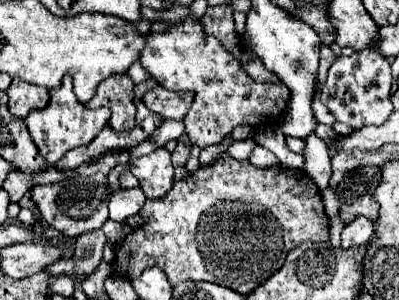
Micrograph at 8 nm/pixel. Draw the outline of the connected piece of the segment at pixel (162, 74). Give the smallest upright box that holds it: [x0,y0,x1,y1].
[140,18,290,148]

